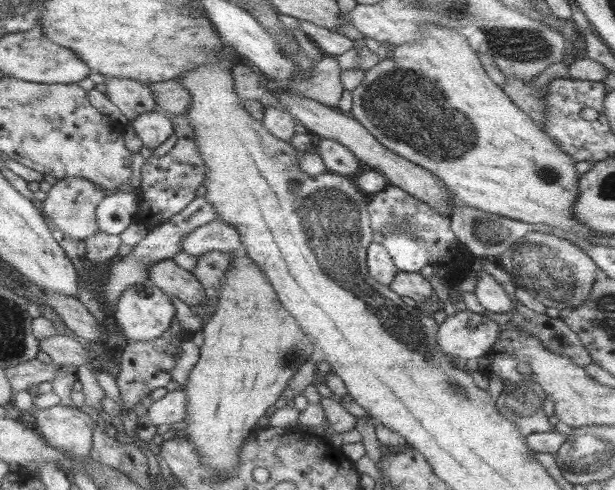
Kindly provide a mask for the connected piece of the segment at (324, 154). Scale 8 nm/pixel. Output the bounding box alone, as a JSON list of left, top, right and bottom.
[316,139,366,176]

